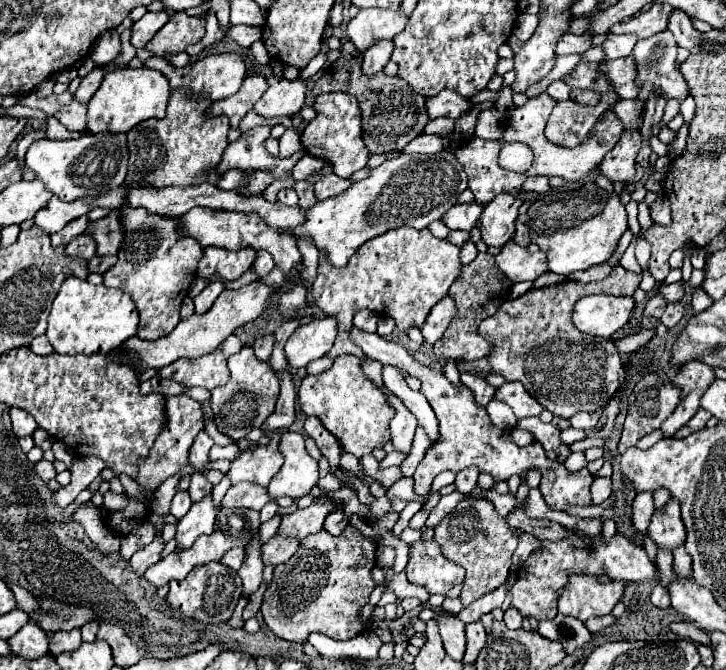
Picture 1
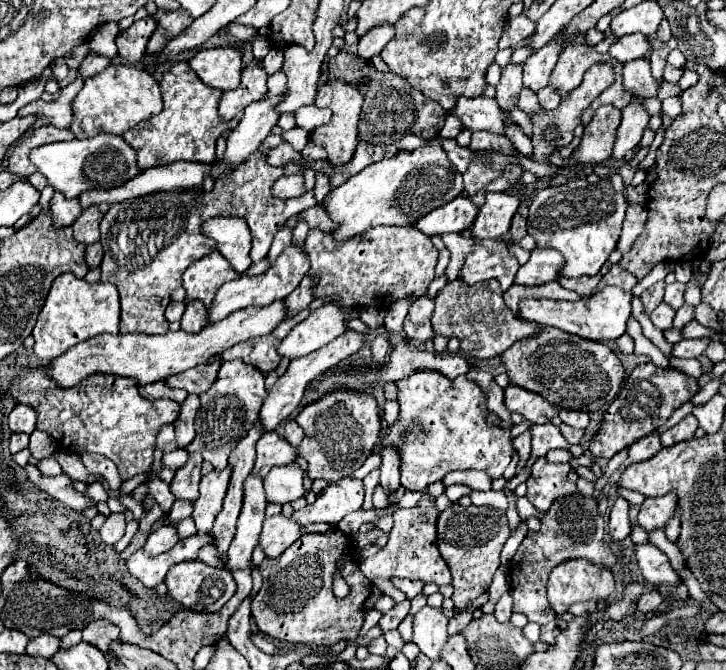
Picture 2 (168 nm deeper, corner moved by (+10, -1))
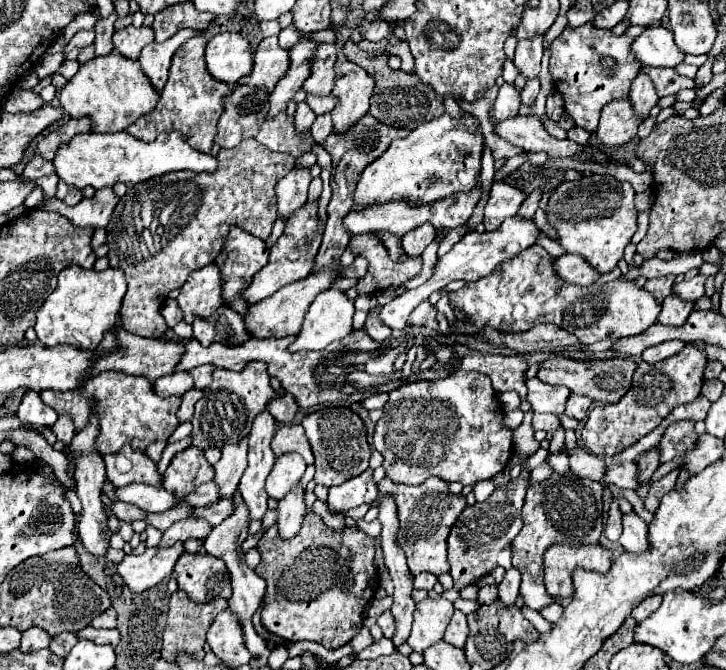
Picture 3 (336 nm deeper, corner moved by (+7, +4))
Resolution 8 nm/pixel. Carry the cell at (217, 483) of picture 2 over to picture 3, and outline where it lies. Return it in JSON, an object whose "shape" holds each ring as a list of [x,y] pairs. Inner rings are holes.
{"shape":[[[247,437],[235,445],[223,447],[223,457],[215,465],[215,483],[221,487],[221,497],[231,497],[237,491],[239,479],[247,469]]]}

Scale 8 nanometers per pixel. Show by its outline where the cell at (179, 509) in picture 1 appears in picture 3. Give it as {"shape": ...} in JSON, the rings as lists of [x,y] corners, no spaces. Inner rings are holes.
{"shape":[[[131,445],[119,449],[115,455],[107,455],[105,463],[107,479],[115,487],[125,487],[129,483],[147,483],[161,487],[157,465],[143,451],[135,451]]]}

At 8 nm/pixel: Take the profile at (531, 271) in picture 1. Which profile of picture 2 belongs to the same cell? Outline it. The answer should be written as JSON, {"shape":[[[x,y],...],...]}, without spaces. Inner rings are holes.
{"shape":[[[534,248],[530,254],[530,260],[518,268],[516,284],[544,284],[550,280],[556,280],[560,274],[560,266],[564,264],[564,258],[560,252],[552,248]]]}

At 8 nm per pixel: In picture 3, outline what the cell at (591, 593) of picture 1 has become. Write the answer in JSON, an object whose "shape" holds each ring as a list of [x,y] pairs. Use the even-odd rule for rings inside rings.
{"shape":[[[555,543],[545,551],[543,563],[545,563],[545,587],[549,595],[571,597],[573,595],[571,573],[575,569],[609,571],[611,551],[599,543],[591,545]]]}

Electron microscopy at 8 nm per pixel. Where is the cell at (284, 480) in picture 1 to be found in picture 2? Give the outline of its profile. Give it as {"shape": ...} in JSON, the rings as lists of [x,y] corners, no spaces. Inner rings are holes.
{"shape":[[[292,462],[286,466],[274,466],[264,478],[264,492],[268,502],[286,504],[304,496],[304,470]]]}

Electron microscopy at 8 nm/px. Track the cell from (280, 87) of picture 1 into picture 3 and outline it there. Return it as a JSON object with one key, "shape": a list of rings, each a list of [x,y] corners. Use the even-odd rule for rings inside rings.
{"shape":[[[321,43],[317,47],[317,59],[311,69],[311,77],[303,83],[303,89],[313,95],[329,95],[335,85],[335,61],[337,61],[337,45]]]}

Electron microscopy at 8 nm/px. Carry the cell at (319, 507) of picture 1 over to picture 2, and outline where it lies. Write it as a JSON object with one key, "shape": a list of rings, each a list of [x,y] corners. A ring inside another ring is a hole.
{"shape":[[[344,478],[336,484],[330,484],[324,488],[322,496],[316,498],[314,504],[306,504],[304,508],[296,510],[292,518],[300,524],[312,524],[312,522],[326,522],[326,524],[338,524],[346,514],[360,510],[364,502],[364,488],[362,480]]]}

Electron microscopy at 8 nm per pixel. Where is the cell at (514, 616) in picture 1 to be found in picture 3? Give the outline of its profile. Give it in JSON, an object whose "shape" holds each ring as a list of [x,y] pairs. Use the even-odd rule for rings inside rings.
{"shape":[[[507,569],[503,581],[497,585],[499,589],[499,599],[509,607],[511,603],[515,603],[517,595],[519,595],[519,585],[521,585],[521,575],[517,569]]]}

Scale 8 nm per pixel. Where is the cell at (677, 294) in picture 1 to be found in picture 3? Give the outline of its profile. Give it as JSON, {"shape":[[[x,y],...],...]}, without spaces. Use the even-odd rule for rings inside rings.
{"shape":[[[699,273],[699,275],[693,277],[691,281],[681,281],[681,283],[677,283],[677,285],[673,287],[673,293],[677,293],[677,295],[683,297],[683,299],[697,301],[697,299],[701,299],[701,297],[705,295],[705,281],[707,281],[707,277]]]}

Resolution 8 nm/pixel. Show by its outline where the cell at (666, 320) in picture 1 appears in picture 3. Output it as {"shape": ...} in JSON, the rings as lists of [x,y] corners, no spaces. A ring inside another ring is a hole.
{"shape":[[[671,293],[667,299],[663,299],[663,309],[659,313],[659,323],[681,327],[687,321],[687,317],[691,315],[693,309],[695,309],[695,303],[685,301],[679,295]]]}

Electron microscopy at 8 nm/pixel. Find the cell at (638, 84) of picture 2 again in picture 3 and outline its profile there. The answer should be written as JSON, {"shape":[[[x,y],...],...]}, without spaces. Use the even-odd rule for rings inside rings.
{"shape":[[[643,67],[643,71],[651,77],[651,81],[655,83],[657,95],[659,97],[667,97],[667,95],[675,95],[681,89],[693,89],[695,81],[687,79],[683,75],[679,75],[675,69],[663,69],[663,67]]]}

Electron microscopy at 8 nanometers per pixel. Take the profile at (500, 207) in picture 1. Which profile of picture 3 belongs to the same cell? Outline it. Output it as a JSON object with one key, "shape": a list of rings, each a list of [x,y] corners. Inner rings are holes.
{"shape":[[[503,181],[493,183],[489,201],[485,205],[485,219],[483,219],[485,229],[495,231],[505,219],[517,215],[523,199],[525,199],[525,193],[511,187],[509,183],[503,183]]]}

